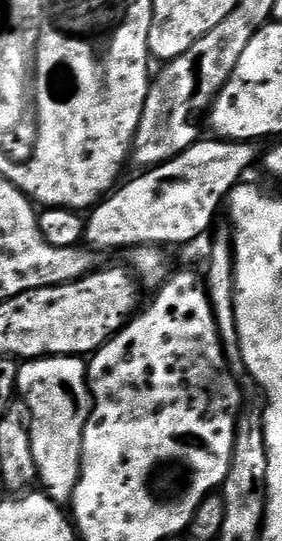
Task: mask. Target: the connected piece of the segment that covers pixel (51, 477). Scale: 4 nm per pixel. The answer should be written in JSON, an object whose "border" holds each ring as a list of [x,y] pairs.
{"border":[[[44,356],[41,360],[25,361],[18,370],[18,392],[26,409],[30,411],[32,458],[36,458],[38,480],[48,495],[63,506],[69,505],[73,501],[82,469],[84,426],[90,417],[92,403],[90,385],[86,378],[87,367],[87,361],[80,356]]]}

